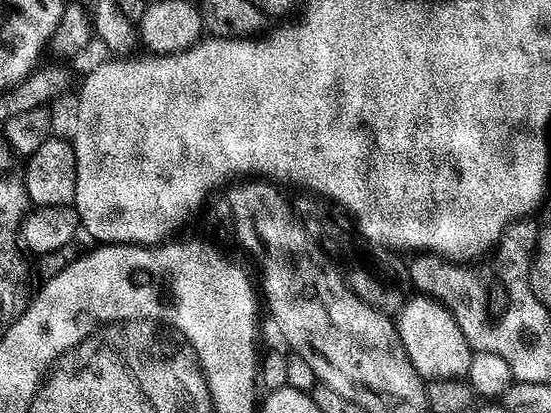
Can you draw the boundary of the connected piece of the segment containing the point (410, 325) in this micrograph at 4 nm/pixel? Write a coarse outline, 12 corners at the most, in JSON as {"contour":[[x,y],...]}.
{"contour":[[414,296],[398,335],[424,380],[465,379],[474,351],[439,302]]}

